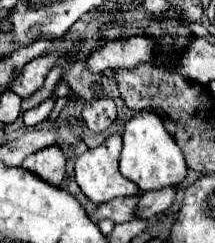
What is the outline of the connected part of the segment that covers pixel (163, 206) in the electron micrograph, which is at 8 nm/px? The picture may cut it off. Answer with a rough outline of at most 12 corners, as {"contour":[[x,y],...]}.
{"contour":[[176,188],[144,192],[138,202],[140,218],[166,212],[176,198]]}

